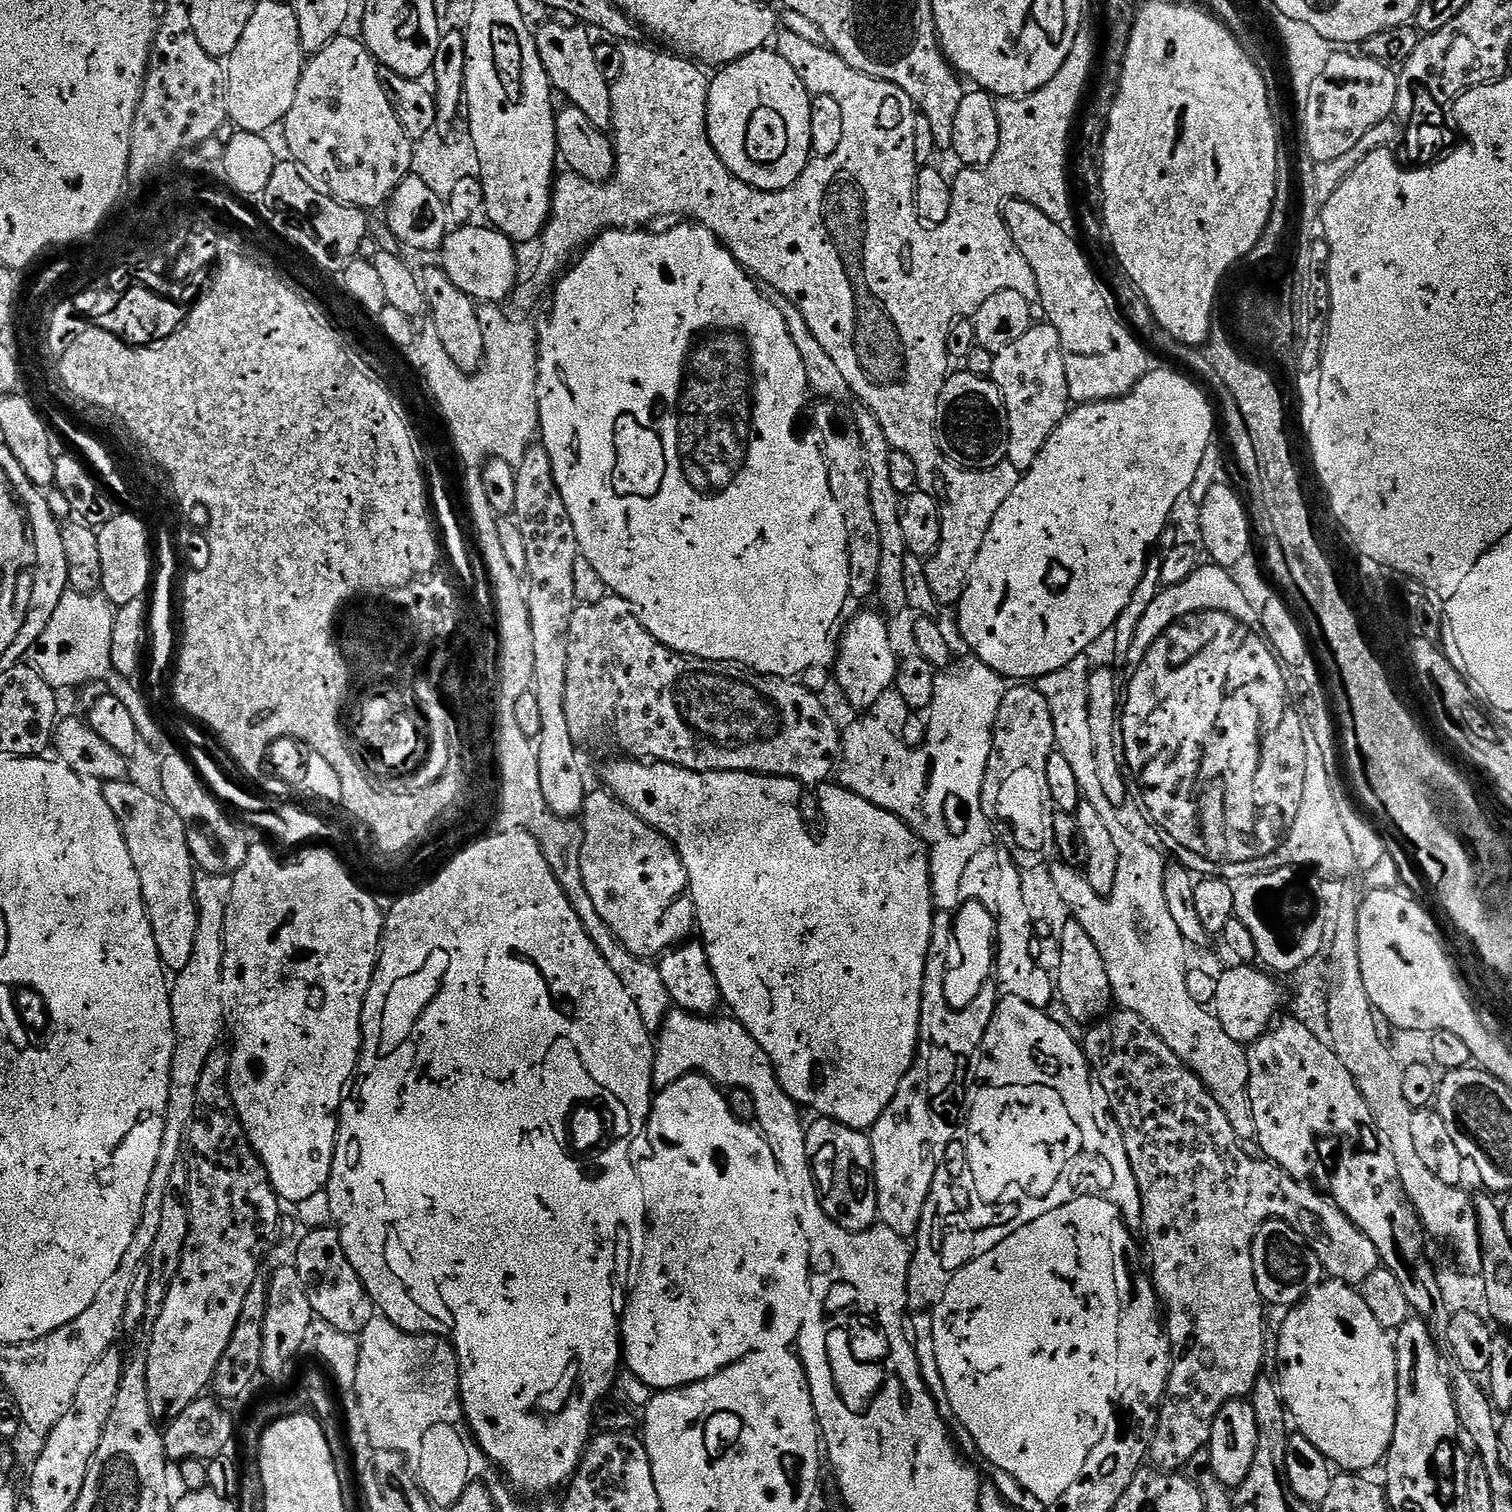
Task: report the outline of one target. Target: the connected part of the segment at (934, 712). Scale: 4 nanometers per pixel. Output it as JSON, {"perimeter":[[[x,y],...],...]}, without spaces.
{"perimeter":[[[967,658],[960,665],[949,666],[939,673],[934,682],[934,694],[927,713],[931,729],[930,744],[920,754],[908,754],[886,730],[881,722],[862,722],[848,732],[848,740],[841,743],[841,785],[851,789],[868,802],[885,809],[912,829],[928,850],[932,866],[946,866],[946,872],[962,872],[966,868],[996,868],[1010,870],[1012,855],[998,839],[982,810],[982,782],[990,762],[994,722],[998,706],[1006,691],[1005,677],[975,658]]]}

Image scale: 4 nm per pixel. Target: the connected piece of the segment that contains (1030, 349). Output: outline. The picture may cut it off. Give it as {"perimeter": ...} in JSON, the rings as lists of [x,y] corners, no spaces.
{"perimeter":[[[1047,322],[1033,323],[1032,328],[1026,330],[1022,338],[1018,338],[1018,342],[1013,342],[1012,345],[1006,346],[1006,350],[995,353],[990,379],[1002,394],[1008,415],[1010,442],[1008,443],[1007,463],[1013,464],[1023,474],[1030,466],[1034,466],[1042,446],[1046,446],[1050,434],[1054,434],[1056,427],[1068,417],[1070,411],[1066,362],[1062,358],[1062,342],[1058,338],[1058,330],[1054,330],[1054,326]]]}

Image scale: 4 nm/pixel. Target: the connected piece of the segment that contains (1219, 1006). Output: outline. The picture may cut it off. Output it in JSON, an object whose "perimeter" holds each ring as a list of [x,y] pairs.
{"perimeter":[[[1232,967],[1236,968],[1219,973],[1216,981],[1214,1015],[1218,1018],[1218,1022],[1222,1022],[1222,1030],[1226,1030],[1230,1038],[1248,1046],[1269,1031],[1270,1025],[1277,1019],[1276,1011],[1280,1008],[1280,988],[1271,980],[1273,977],[1259,967]]]}

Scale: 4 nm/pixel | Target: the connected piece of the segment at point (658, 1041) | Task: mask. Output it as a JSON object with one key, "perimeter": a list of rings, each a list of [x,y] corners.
{"perimeter":[[[669,1011],[654,1040],[653,1089],[665,1088],[683,1076],[693,1074],[707,1076],[713,1084],[725,1089],[741,1088],[741,1093],[754,1094],[754,1097],[756,1090],[770,1088],[770,1078],[776,1076],[776,1071],[770,1058],[766,1058],[766,1050],[754,1042],[754,1038],[736,1019],[712,1019],[716,1018],[697,1016],[694,1012]]]}

